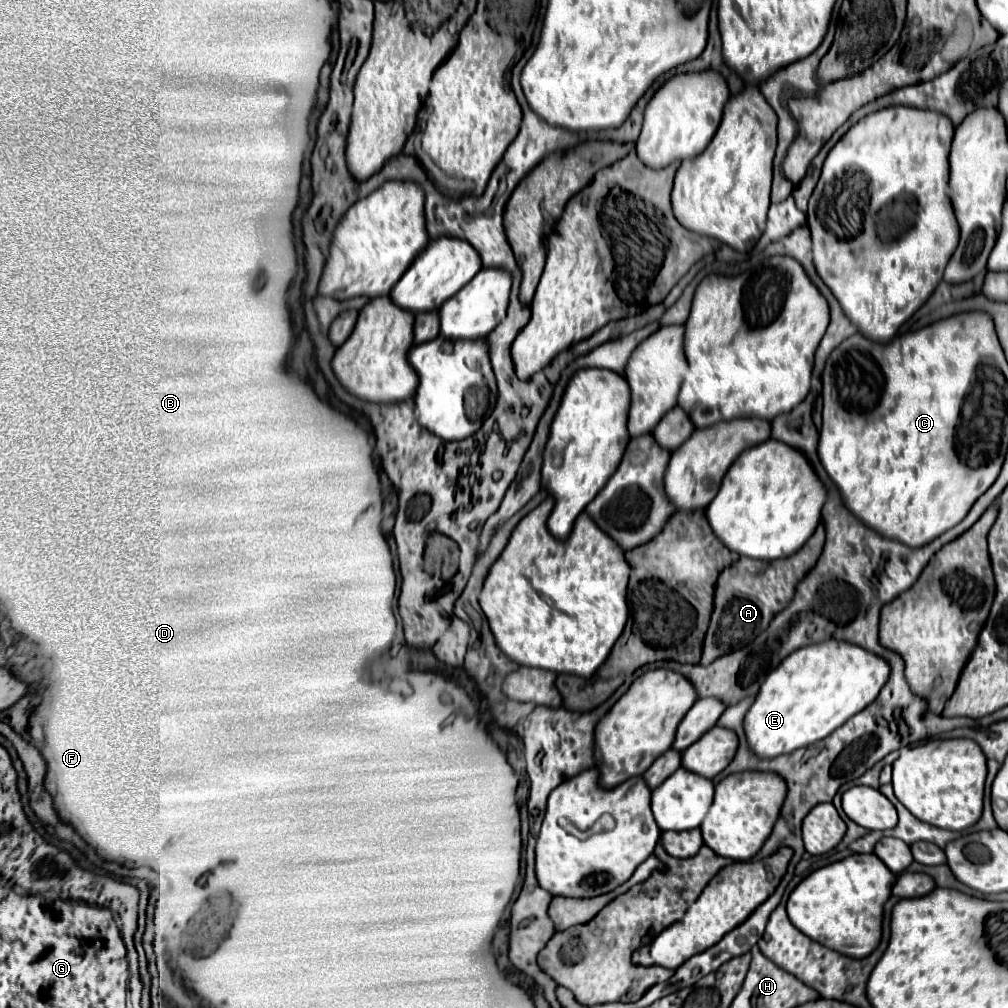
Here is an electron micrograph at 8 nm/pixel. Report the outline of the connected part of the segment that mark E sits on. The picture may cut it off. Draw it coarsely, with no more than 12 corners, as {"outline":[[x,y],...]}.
{"outline":[[849,642],[795,650],[745,714],[777,758],[869,706],[889,664]]}

